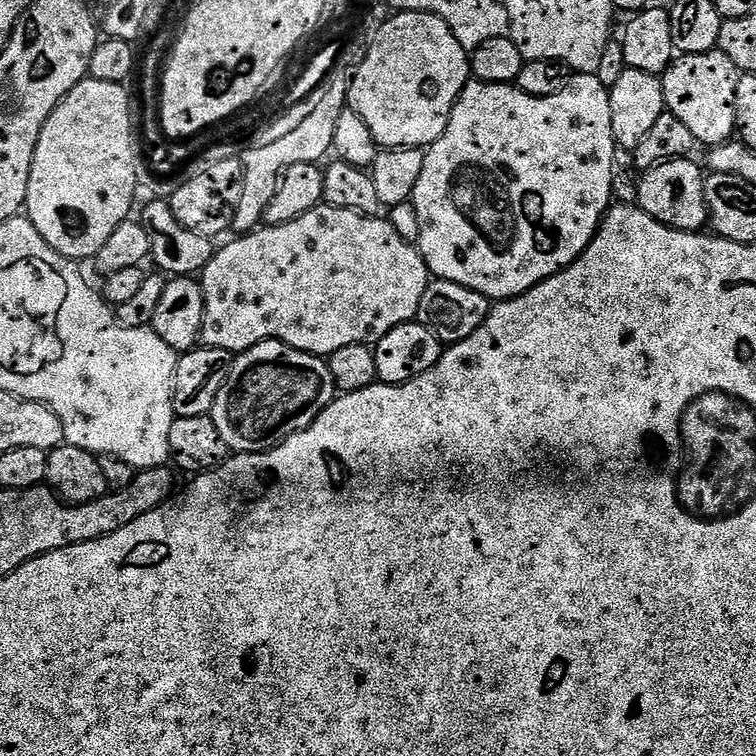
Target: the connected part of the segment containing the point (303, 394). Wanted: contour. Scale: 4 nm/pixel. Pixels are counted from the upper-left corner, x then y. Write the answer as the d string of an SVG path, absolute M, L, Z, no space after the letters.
M263 340L233 359L226 386L222 386L210 415L214 426L218 426L218 434L222 434L233 453L267 452L295 432L309 428L337 395L334 374L330 374L325 357L292 348L281 340Z

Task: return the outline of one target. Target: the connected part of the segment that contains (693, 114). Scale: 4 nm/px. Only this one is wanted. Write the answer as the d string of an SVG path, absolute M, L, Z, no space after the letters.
M719 50L711 52L690 52L681 55L673 63L667 72L663 73L664 82L664 106L667 111L674 114L674 118L679 118L683 124L689 128L690 134L694 134L697 145L715 146L726 144L737 135L736 127L736 91L741 73L737 72L734 62L726 58Z

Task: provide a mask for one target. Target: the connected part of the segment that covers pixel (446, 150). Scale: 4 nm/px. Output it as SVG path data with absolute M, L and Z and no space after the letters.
M596 74L573 75L566 90L550 98L534 98L516 87L515 83L487 84L475 78L469 79L454 106L442 138L428 145L424 153L422 178L418 178L418 186L414 186L414 194L410 201L414 210L418 210L418 247L429 273L437 280L458 282L458 286L466 286L482 294L490 302L499 302L513 300L516 296L525 296L543 280L549 280L550 277L563 272L592 245L592 239L600 229L600 223L608 215L608 209L613 207L612 175L616 172L616 152L618 153L618 145L610 118L610 89L599 81Z

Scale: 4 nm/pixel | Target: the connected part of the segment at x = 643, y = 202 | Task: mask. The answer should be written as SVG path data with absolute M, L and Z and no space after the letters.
M695 159L671 160L654 166L643 173L640 180L640 200L638 207L650 218L662 222L667 228L677 228L683 232L700 232L708 224L708 206L704 193L705 173L695 164Z

